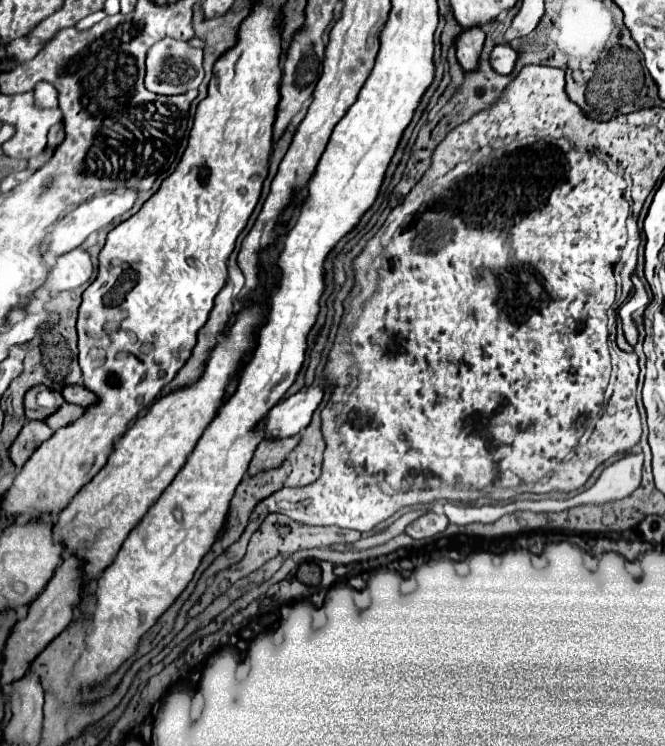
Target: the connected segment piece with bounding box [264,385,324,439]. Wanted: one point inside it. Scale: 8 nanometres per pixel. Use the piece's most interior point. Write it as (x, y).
(290, 416)

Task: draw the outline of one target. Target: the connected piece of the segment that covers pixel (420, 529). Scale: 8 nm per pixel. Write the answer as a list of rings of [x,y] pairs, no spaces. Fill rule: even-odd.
[[[426,513],[422,517],[418,517],[414,523],[410,523],[406,527],[406,533],[414,539],[426,539],[426,537],[432,537],[440,531],[444,531],[448,525],[448,519],[446,515],[438,515],[438,513]]]

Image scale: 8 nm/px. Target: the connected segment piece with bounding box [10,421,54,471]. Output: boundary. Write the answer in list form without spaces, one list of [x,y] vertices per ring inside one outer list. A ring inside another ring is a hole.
[[[28,421],[10,447],[10,459],[14,461],[16,471],[22,469],[22,465],[30,459],[30,455],[52,435],[54,431],[44,421]]]

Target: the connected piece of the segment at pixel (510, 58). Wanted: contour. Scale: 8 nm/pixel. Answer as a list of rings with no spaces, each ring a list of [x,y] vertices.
[[[496,45],[492,51],[492,67],[500,75],[510,75],[518,61],[518,53],[510,45]]]

